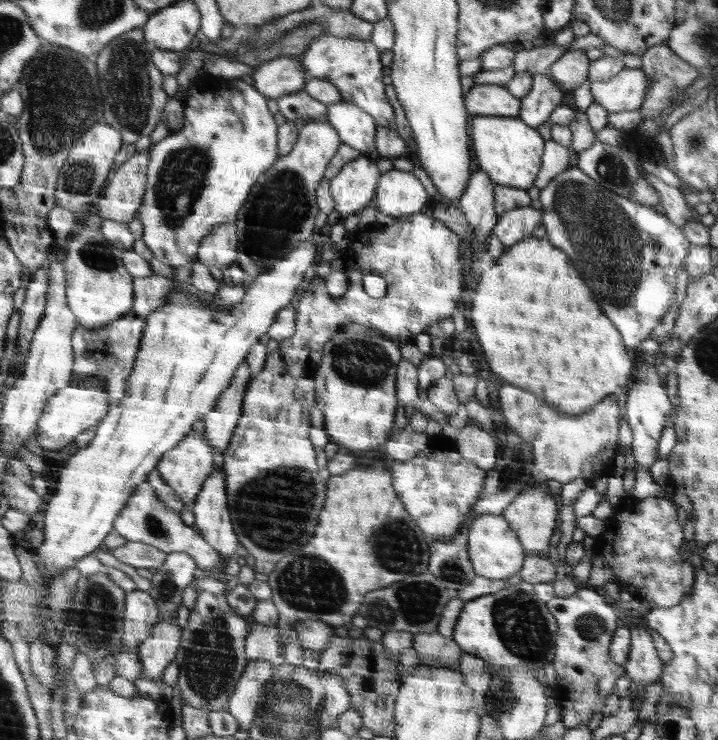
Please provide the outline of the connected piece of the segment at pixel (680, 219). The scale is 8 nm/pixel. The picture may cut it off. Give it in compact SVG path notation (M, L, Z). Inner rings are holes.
M641 169L641 176L648 180L656 188L656 192L660 194L659 204L664 208L664 215L670 217L672 224L679 225L682 228L682 225L688 219L692 219L694 211L688 206L683 197L683 188L670 186L654 174L643 169Z

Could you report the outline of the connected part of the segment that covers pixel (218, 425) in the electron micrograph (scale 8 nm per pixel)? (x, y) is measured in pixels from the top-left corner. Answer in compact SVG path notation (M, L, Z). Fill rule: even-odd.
M246 361L240 364L230 387L220 395L215 408L202 419L212 449L217 448L222 454L231 446L232 435L243 413L243 399L253 378L250 365Z

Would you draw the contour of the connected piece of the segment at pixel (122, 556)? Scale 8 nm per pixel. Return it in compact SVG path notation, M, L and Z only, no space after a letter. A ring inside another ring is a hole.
M127 541L122 546L110 551L114 558L129 564L134 568L160 568L166 560L167 554L142 542Z

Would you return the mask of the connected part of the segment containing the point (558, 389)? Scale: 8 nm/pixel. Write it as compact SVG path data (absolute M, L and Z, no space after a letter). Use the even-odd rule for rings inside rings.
M534 236L507 247L493 266L488 270L482 271L482 274L479 276L474 300L472 300L472 314L470 314L470 318L474 322L473 326L476 328L479 342L482 344L482 348L484 348L486 361L490 364L490 374L496 375L501 382L509 383L510 385L516 384L518 388L524 388L528 392L536 392L536 396L544 396L552 404L551 408L558 410L560 413L579 416L595 407L596 404L599 404L602 398L606 399L608 394L614 394L618 388L622 390L622 386L626 386L626 382L630 380L634 364L632 364L632 360L628 356L628 350L624 348L624 342L622 342L623 335L621 333L618 334L614 324L604 316L600 306L592 300L590 287L580 278L580 273L570 266L568 255L562 252L562 250L556 248L551 241Z

